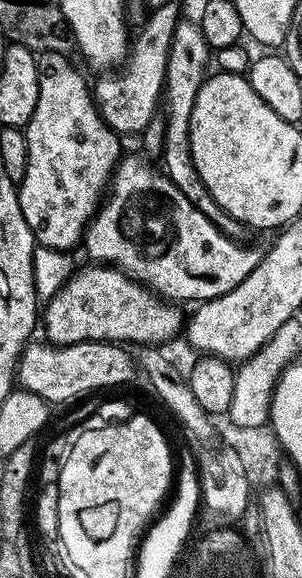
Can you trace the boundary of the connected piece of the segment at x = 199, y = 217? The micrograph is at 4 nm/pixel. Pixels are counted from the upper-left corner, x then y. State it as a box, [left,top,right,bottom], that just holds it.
[83,155,262,303]

